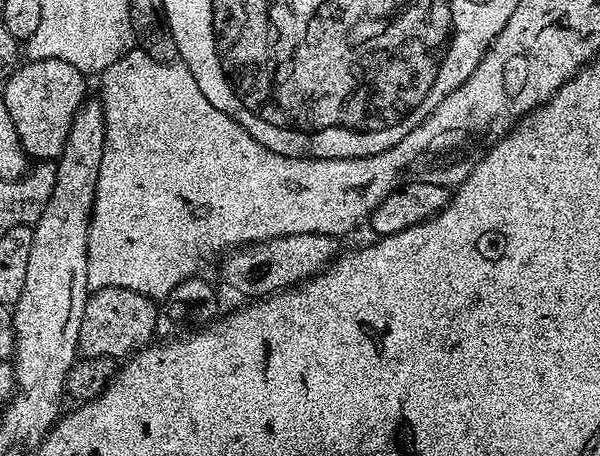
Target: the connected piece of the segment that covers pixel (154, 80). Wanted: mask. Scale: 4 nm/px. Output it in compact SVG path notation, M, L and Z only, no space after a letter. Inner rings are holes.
M133 47L128 54L124 54L124 58L120 58L116 62L112 62L112 66L108 66L100 74L102 80L102 93L100 99L102 101L102 109L104 110L104 126L106 133L104 134L104 158L100 162L100 178L96 178L96 194L94 195L94 213L90 215L90 229L88 230L88 282L90 288L94 290L117 290L122 289L126 293L135 293L137 295L149 298L151 301L158 302L167 297L171 291L183 280L189 280L199 270L198 260L202 260L205 256L210 256L213 252L225 253L227 250L233 250L239 246L253 244L255 241L272 239L273 236L280 235L296 235L296 234L318 234L328 235L335 238L342 238L345 232L350 232L362 219L369 217L378 204L384 200L388 193L393 192L399 187L400 181L403 179L401 168L402 164L398 161L398 148L389 148L380 154L372 154L364 158L332 158L325 160L324 158L316 158L313 160L311 156L281 156L272 150L268 150L264 146L260 146L260 142L256 142L256 138L252 138L252 134L248 134L248 130L244 130L227 112L216 110L216 106L212 106L212 102L208 102L208 98L204 98L204 90L200 90L200 86L196 86L196 78L192 78L192 70L188 70L185 64L175 62L156 62L156 58L152 58L144 51L143 48Z

